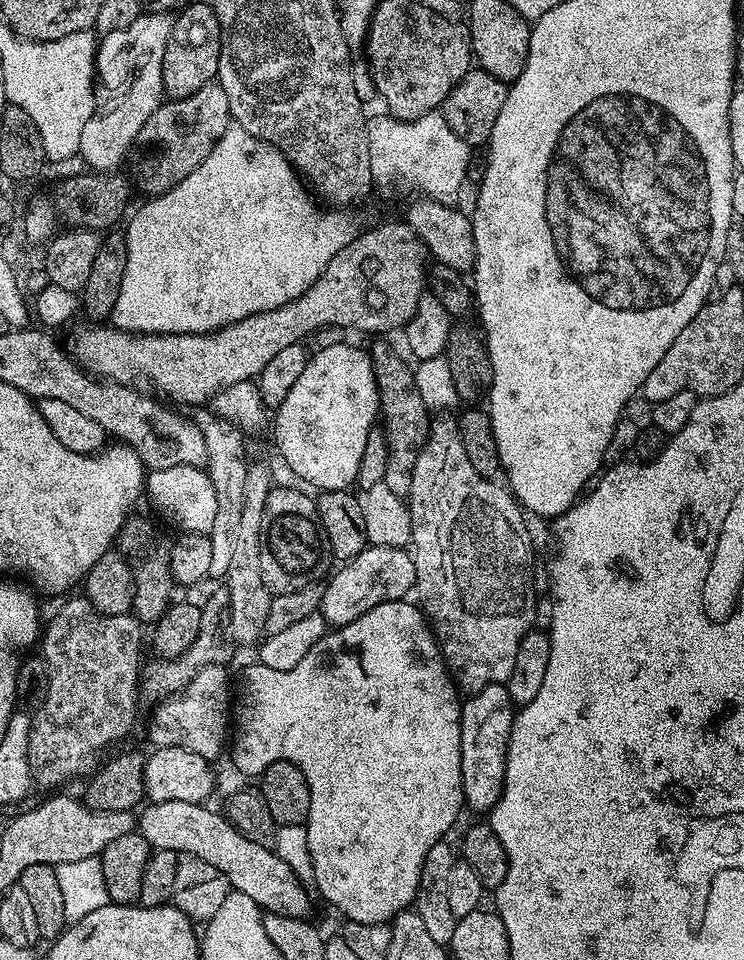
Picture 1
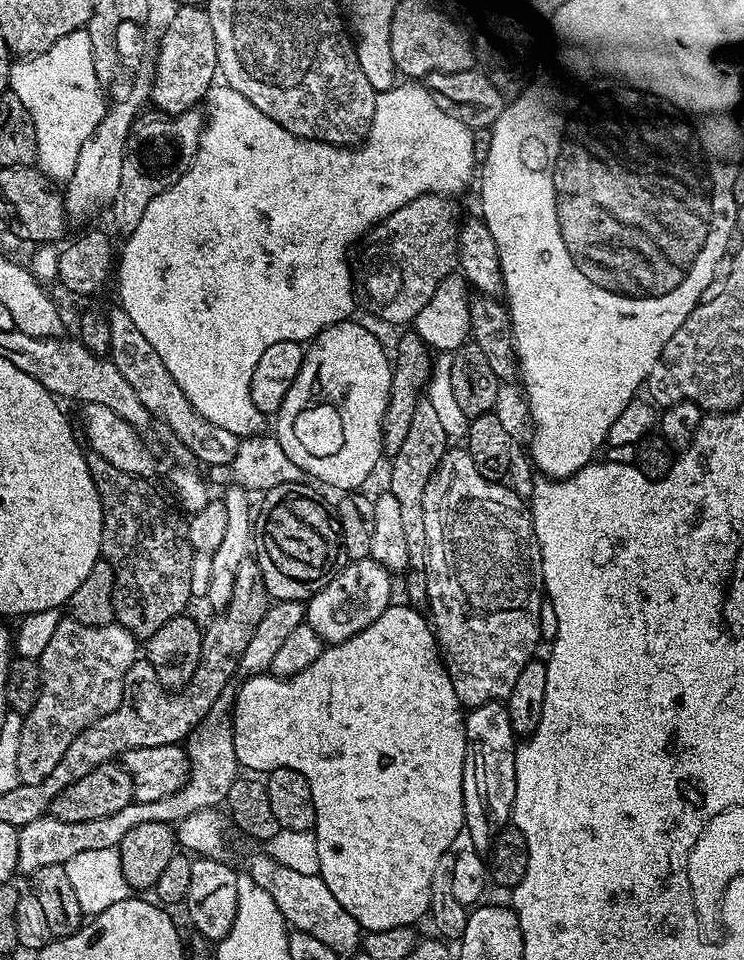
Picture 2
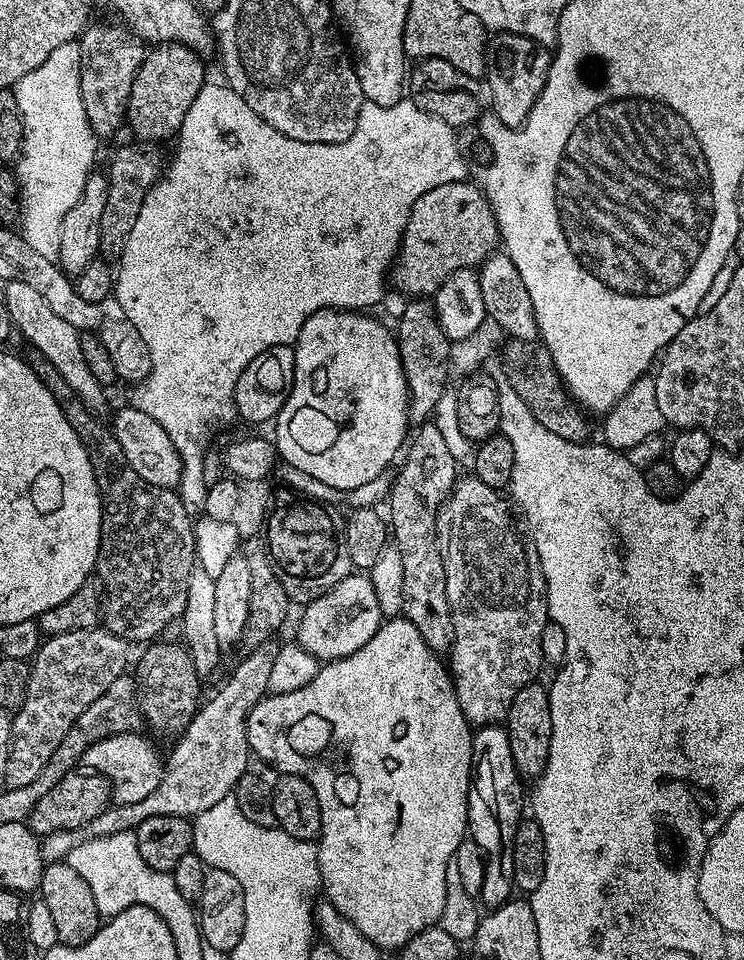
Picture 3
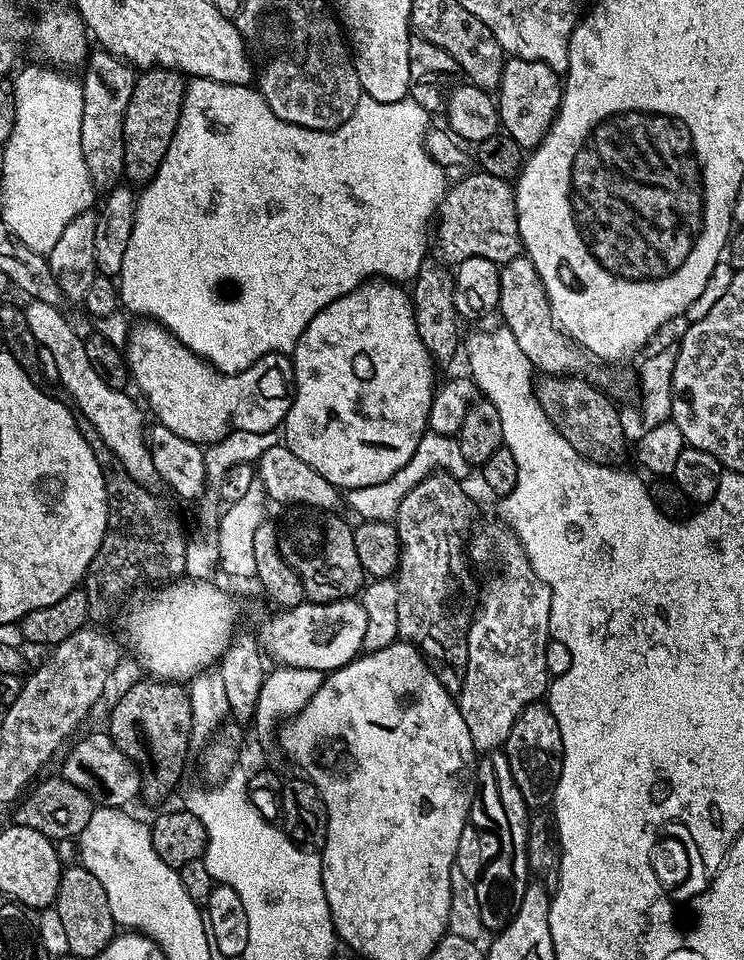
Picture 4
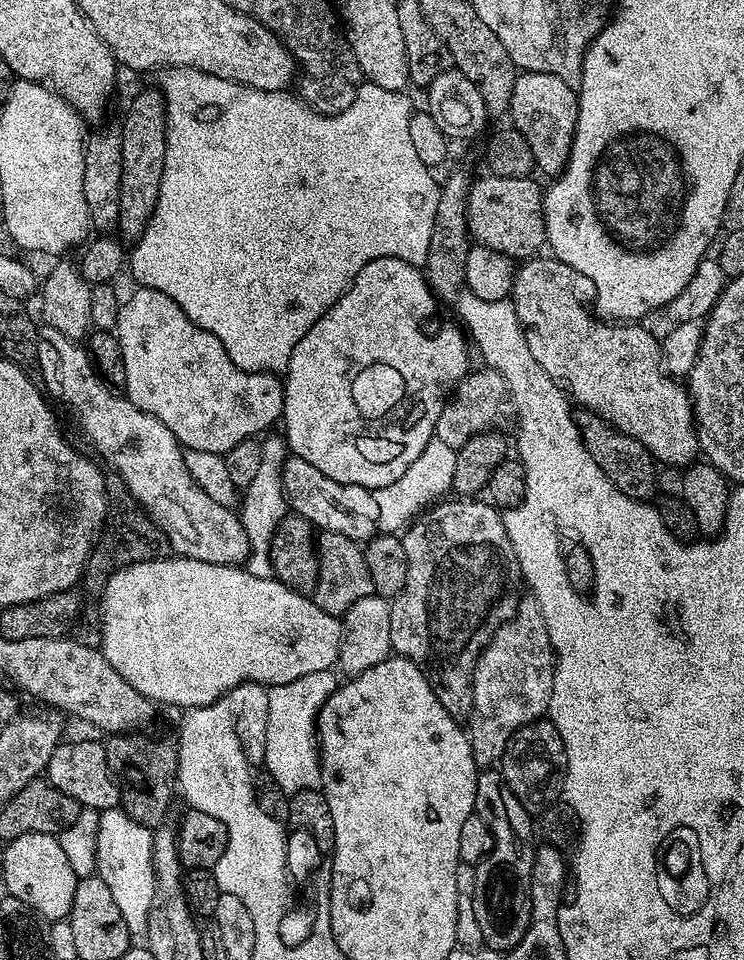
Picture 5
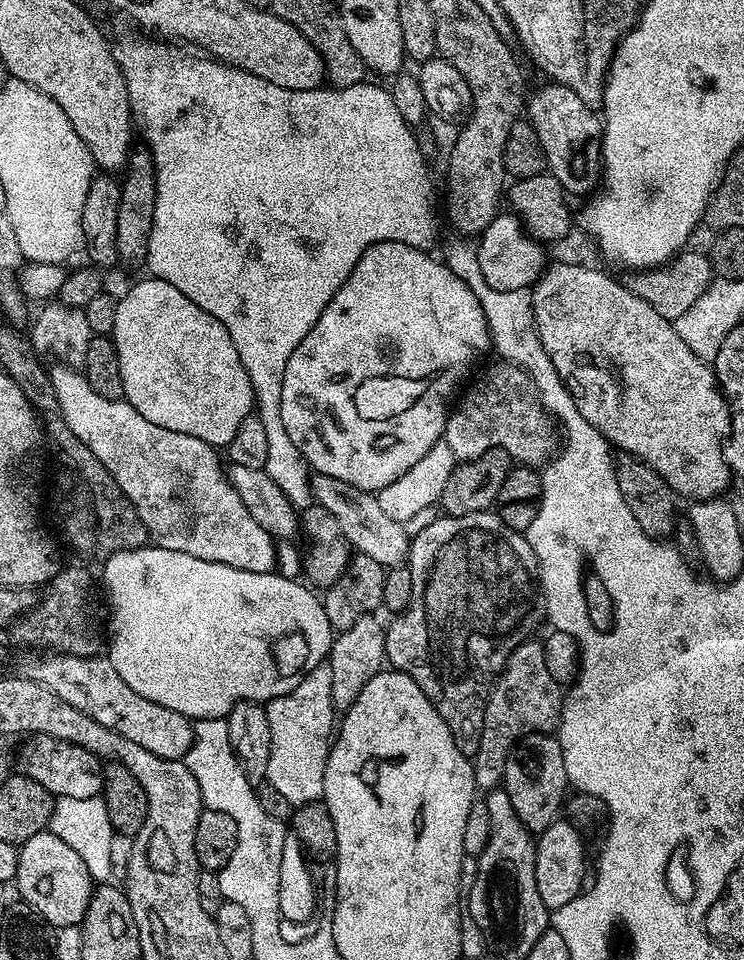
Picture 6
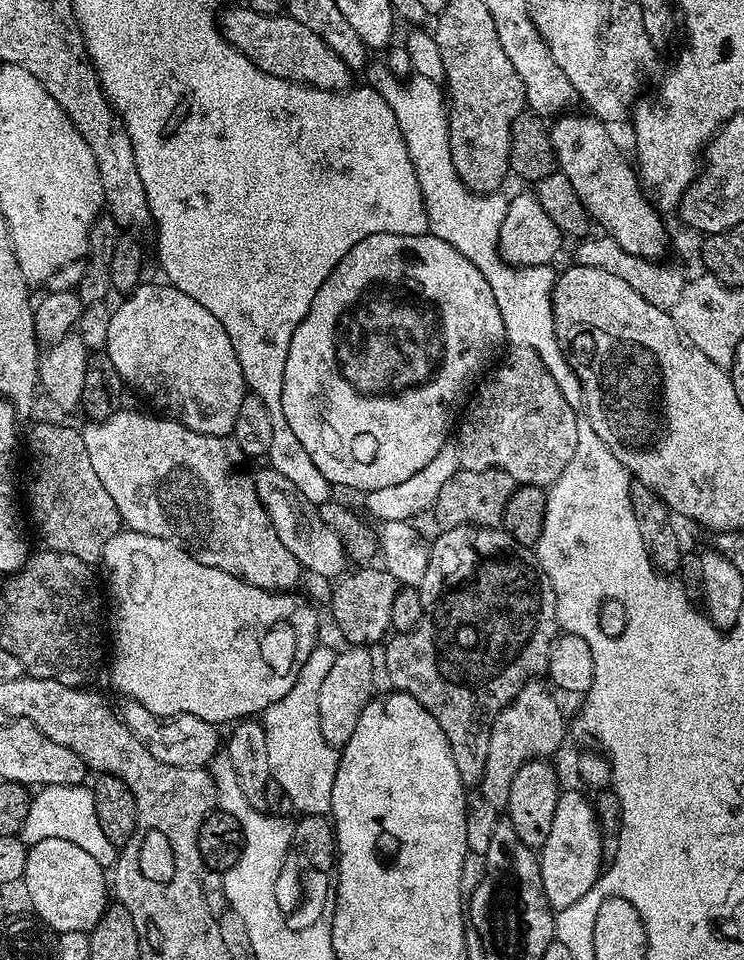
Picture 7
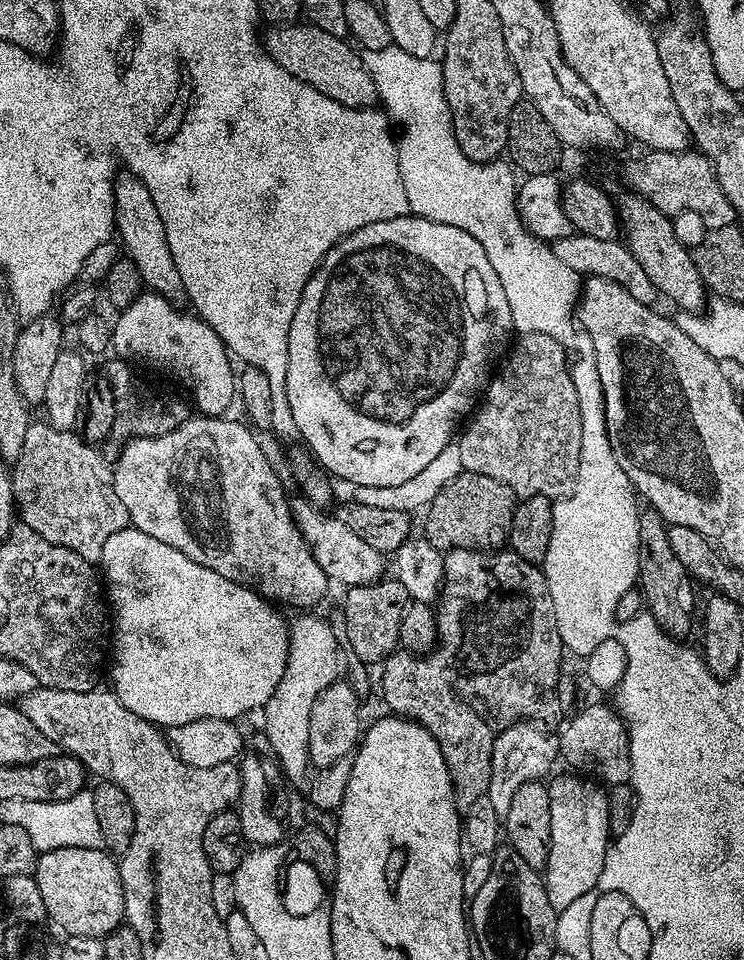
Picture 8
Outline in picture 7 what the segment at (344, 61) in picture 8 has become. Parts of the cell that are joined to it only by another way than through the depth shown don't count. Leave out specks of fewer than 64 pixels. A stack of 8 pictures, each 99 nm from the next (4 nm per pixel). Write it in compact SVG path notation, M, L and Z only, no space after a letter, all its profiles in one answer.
M247 6L230 8L222 16L223 34L238 51L250 58L250 62L254 62L254 66L258 66L258 70L266 70L266 74L327 92L344 92L353 87L353 69L348 68L346 62L342 62L342 58L338 58L338 54L334 54L334 50L330 50L318 34L314 34L314 30L287 14L267 16Z

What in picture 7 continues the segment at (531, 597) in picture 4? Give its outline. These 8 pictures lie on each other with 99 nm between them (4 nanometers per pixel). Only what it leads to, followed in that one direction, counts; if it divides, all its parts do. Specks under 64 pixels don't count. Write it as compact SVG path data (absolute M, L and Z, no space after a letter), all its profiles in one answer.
M544 682L523 684L516 697L497 714L496 721L492 723L490 746L486 750L486 770L478 785L478 794L497 810L507 809L510 782L514 782L514 774L518 774L526 762L552 758L564 744L564 735L568 732L564 725L564 712L548 690L549 685Z

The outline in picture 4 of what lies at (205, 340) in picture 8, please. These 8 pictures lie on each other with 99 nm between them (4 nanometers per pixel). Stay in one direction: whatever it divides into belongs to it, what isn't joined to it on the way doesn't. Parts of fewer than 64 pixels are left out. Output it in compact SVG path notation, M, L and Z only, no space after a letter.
M136 322L128 329L126 359L130 380L144 391L143 403L157 412L159 423L166 426L178 438L186 438L201 446L212 445L234 431L277 431L283 425L292 405L296 379L292 369L291 355L272 352L254 362L246 370L225 374L217 372L208 361L203 360L181 344L177 336L155 322Z

